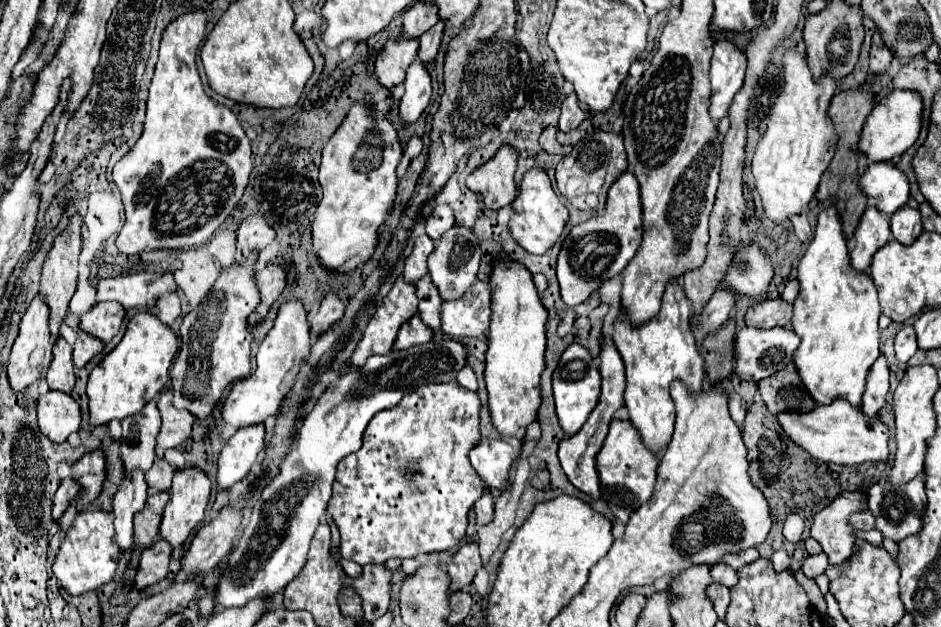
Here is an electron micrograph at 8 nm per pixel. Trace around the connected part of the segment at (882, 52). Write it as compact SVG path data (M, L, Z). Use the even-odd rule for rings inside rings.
M879 32L873 34L873 44L871 44L871 54L869 54L869 72L873 76L881 76L887 72L889 64L893 60L893 54L889 52L889 48L883 44Z

